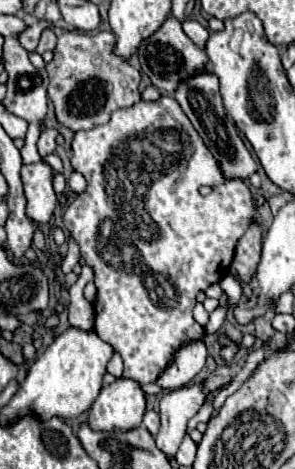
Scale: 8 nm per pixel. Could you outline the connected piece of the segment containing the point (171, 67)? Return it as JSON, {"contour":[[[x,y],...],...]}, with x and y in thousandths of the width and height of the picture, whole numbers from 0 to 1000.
{"contour":[[[569,36],[556,45],[556,53],[515,79],[502,79],[495,87],[481,87],[481,96],[468,100],[468,126],[475,126],[481,151],[508,164],[515,181],[536,186],[549,198],[569,198],[569,203],[590,203],[590,194],[603,190],[603,181],[617,173],[637,173],[644,164],[685,156],[692,143],[705,139],[698,109],[678,104],[678,100],[664,100],[631,79],[631,70],[617,66],[610,45],[590,41],[590,36]]]}

